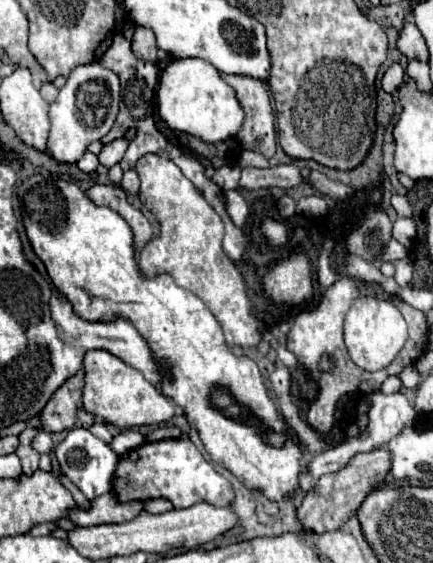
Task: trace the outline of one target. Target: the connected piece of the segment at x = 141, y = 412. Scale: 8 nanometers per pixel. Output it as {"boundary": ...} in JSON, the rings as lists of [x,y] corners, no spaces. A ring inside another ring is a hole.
{"boundary":[[[89,350],[83,358],[83,372],[85,372],[85,386],[83,386],[85,412],[99,416],[121,430],[167,422],[175,414],[175,404],[169,398],[165,398],[151,382],[147,382],[139,370],[131,368],[121,358],[105,350]]]}

